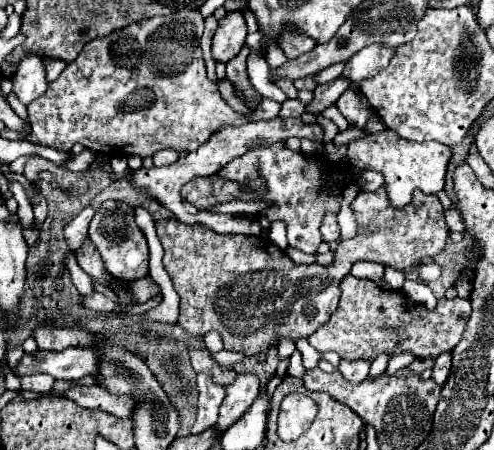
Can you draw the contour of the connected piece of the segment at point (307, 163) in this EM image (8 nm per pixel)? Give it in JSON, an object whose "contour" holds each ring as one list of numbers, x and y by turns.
{"contour":[[283,142,271,144,271,146,261,146,261,148,253,148,247,154,243,154,241,158,235,158,233,162,229,162,219,176,239,182,241,186,247,180,259,178,263,176,267,180,267,194,263,200,271,200,273,206,263,210,263,214,275,222,275,220,283,220,287,224,287,240,289,246,303,250,305,254,315,254,317,246,323,242,321,234,319,234,319,226,321,220,327,212,337,214,343,196,331,196,327,194,327,190,323,188,319,192,319,182,327,182,331,174,331,168,327,170,319,170,319,166,315,168,315,158,307,156,307,154,295,154,291,152]]}

